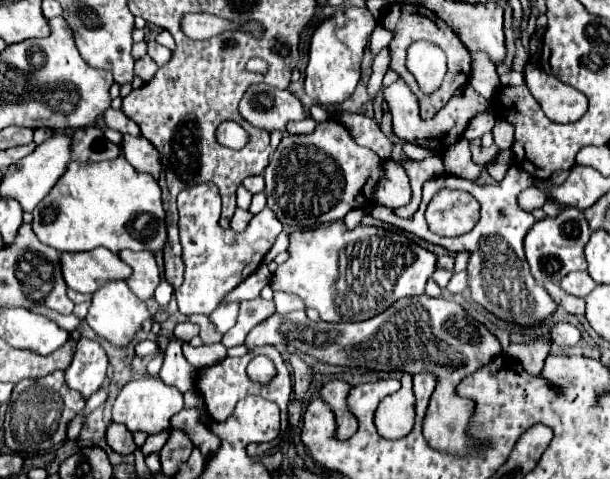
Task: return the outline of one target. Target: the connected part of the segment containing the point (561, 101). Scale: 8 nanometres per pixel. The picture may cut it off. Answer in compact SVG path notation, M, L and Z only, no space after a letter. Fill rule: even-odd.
M528 63L524 77L526 87L540 101L542 111L552 121L560 124L574 123L586 113L586 97L580 91L570 89L570 85L562 85L556 77L544 73L538 63Z

